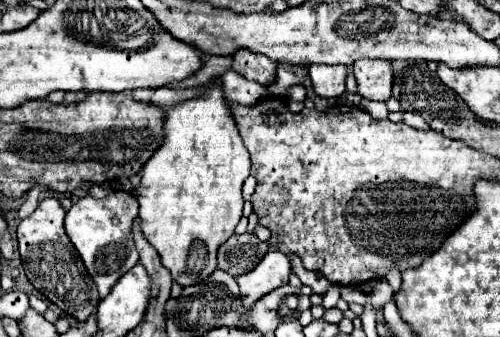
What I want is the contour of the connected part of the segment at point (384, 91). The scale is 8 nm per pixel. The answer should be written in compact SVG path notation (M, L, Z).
M358 59L352 65L352 71L356 75L358 93L366 99L374 101L386 101L392 93L392 61L382 59Z

